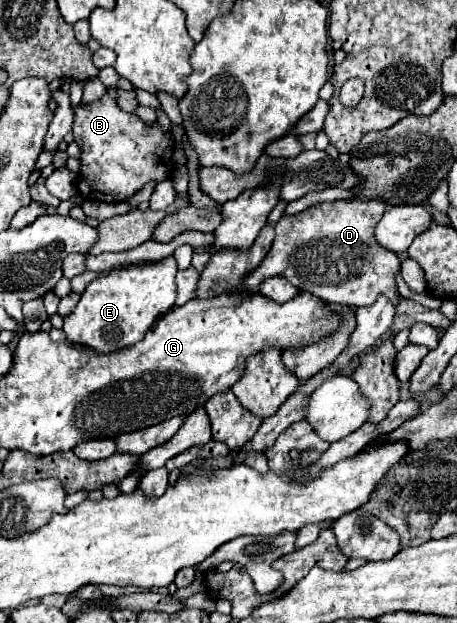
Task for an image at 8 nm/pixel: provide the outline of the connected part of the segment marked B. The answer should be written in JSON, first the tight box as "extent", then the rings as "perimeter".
{"extent":[73,89,175,203],"perimeter":[[[111,89],[95,103],[77,109],[73,135],[81,147],[81,173],[77,189],[85,199],[115,203],[127,201],[145,183],[161,183],[173,173],[175,141],[169,131],[163,131],[159,121],[147,125],[135,113],[121,111],[111,101]]]}

